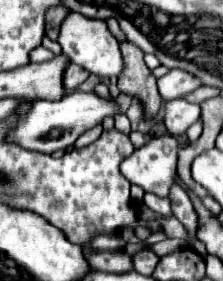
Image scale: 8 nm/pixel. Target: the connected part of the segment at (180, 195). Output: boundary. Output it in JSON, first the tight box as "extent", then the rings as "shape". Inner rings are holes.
{"extent":[170,184,198,240],"shape":[[[180,184],[172,186],[170,202],[172,202],[174,216],[186,226],[186,230],[190,232],[190,240],[192,240],[192,232],[196,232],[196,228],[198,228],[198,214],[192,206],[192,200],[190,200],[188,192]]]}

